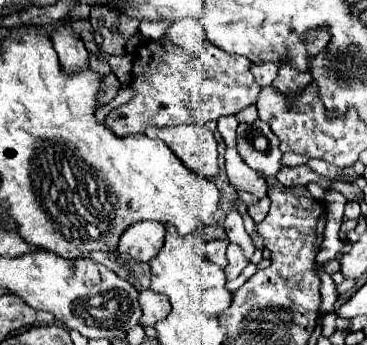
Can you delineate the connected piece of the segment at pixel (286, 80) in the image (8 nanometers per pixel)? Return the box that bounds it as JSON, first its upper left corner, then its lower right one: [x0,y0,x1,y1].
[272,60,312,94]

